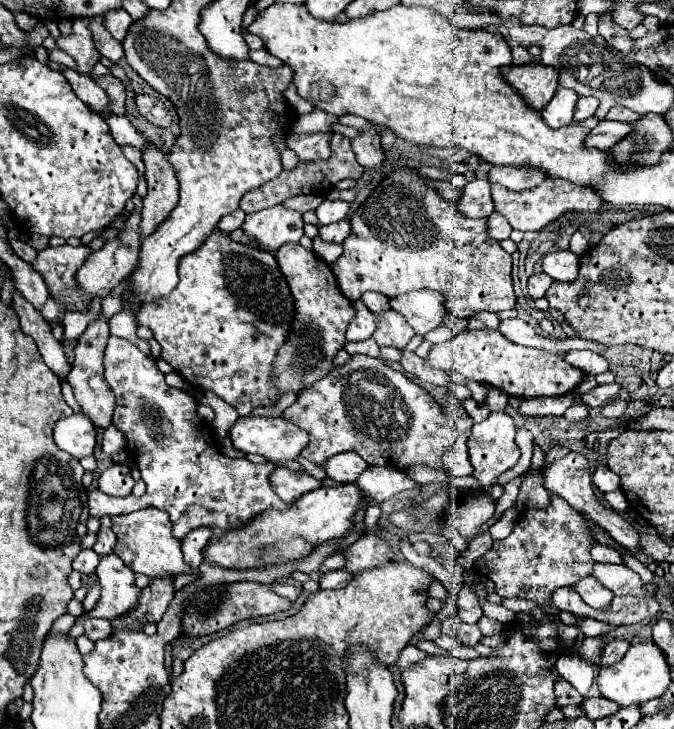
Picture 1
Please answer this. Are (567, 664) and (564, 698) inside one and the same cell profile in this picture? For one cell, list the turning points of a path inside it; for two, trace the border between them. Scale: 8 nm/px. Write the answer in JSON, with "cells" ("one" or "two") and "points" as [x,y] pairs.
{"cells":"two","points":[[560,677],[568,681],[582,697],[585,697]]}

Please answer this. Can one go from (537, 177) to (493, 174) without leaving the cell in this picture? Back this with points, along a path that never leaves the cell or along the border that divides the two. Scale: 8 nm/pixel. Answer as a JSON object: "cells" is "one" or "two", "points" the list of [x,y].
{"cells":"one","points":[[515,180]]}

